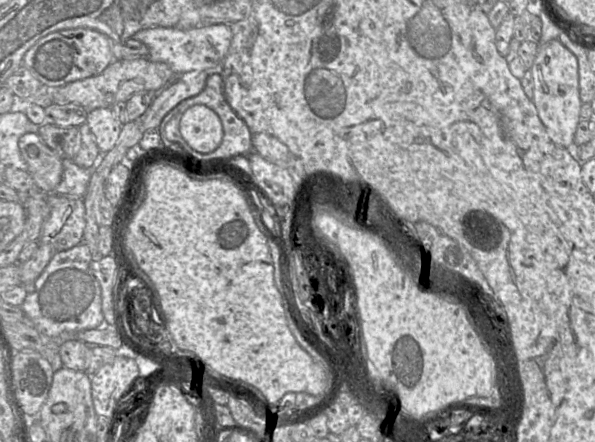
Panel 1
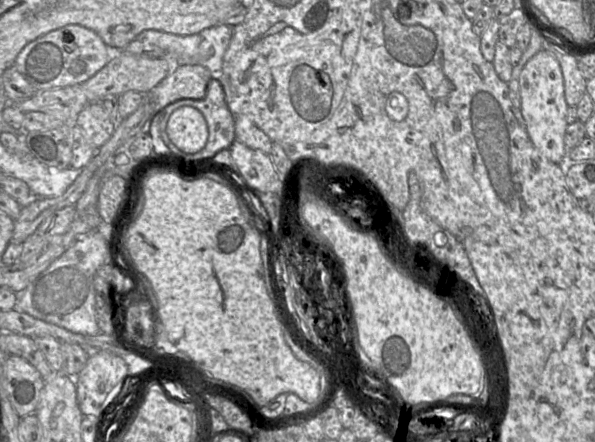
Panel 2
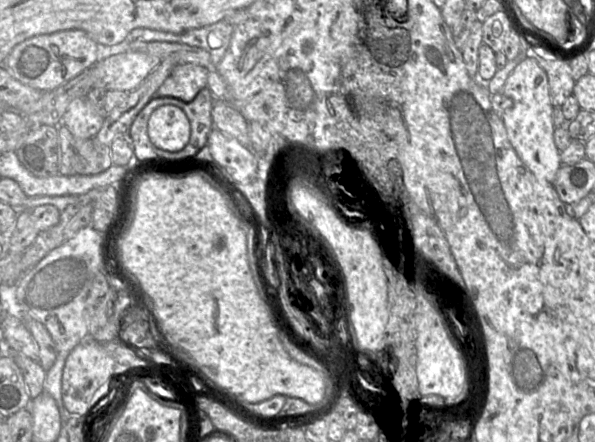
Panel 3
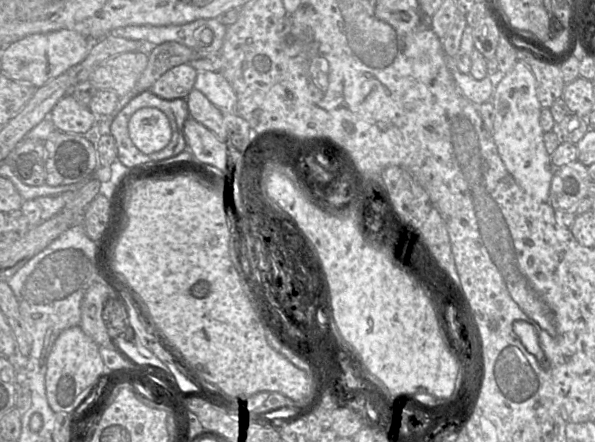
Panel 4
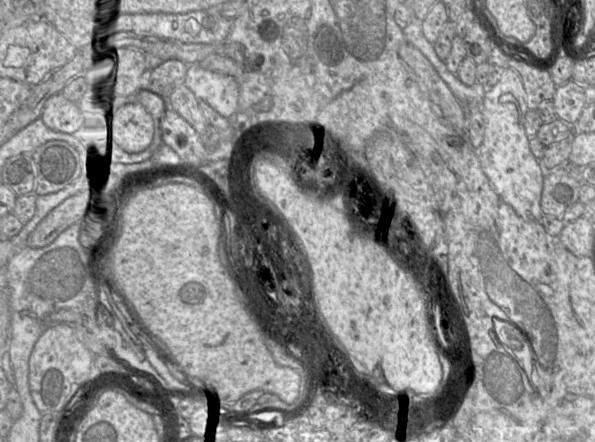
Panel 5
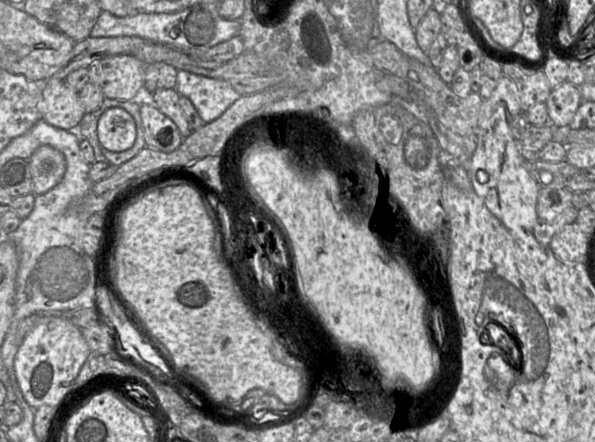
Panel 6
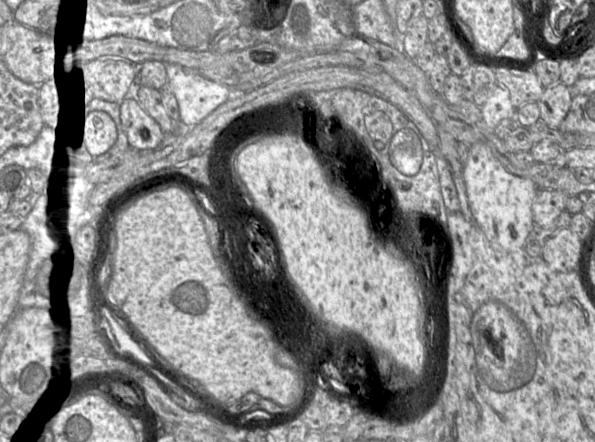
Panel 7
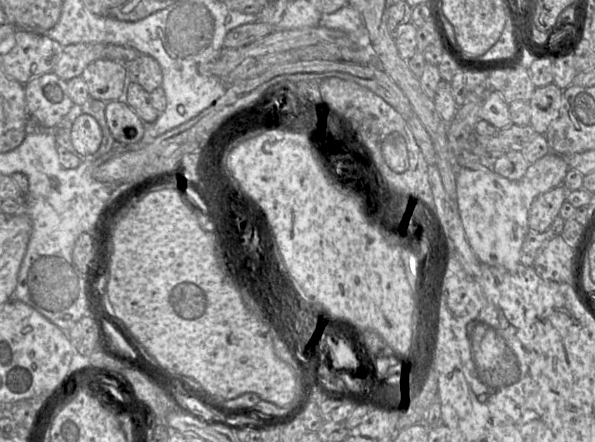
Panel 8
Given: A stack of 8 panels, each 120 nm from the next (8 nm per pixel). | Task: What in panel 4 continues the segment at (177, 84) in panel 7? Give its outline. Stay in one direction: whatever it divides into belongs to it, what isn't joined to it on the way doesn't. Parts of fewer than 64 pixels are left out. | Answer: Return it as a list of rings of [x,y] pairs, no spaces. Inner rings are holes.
[[[197,71],[194,89],[200,91],[214,106],[223,113],[236,112],[236,94],[221,72]]]

